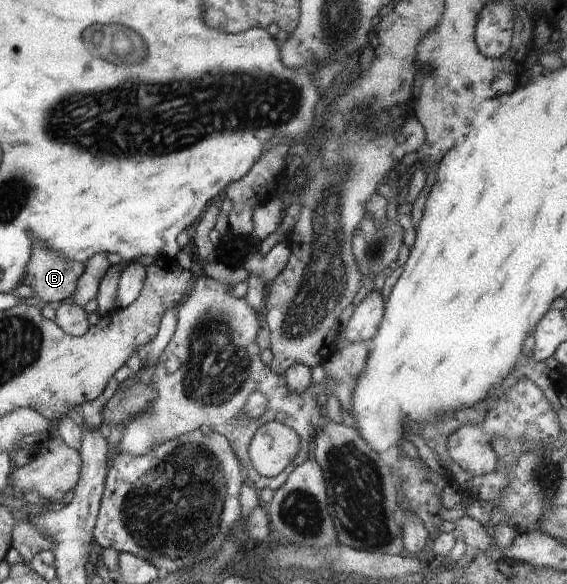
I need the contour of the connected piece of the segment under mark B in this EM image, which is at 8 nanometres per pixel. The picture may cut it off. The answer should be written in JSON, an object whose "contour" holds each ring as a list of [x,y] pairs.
{"contour":[[[42,240],[32,241],[31,258],[18,282],[33,289],[42,305],[73,297],[79,277],[86,271],[83,262],[75,262],[49,248]]]}

